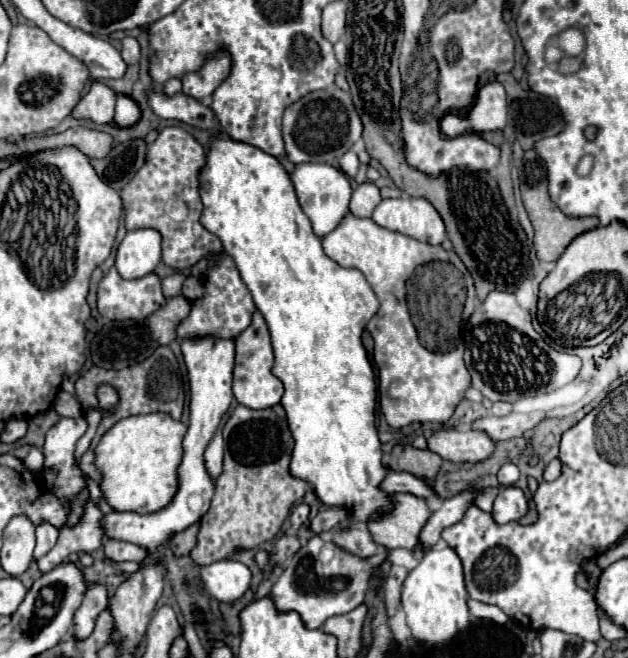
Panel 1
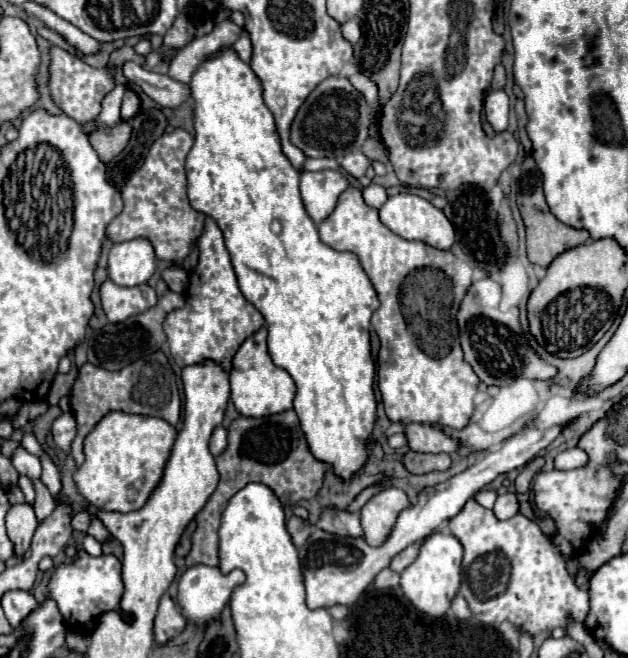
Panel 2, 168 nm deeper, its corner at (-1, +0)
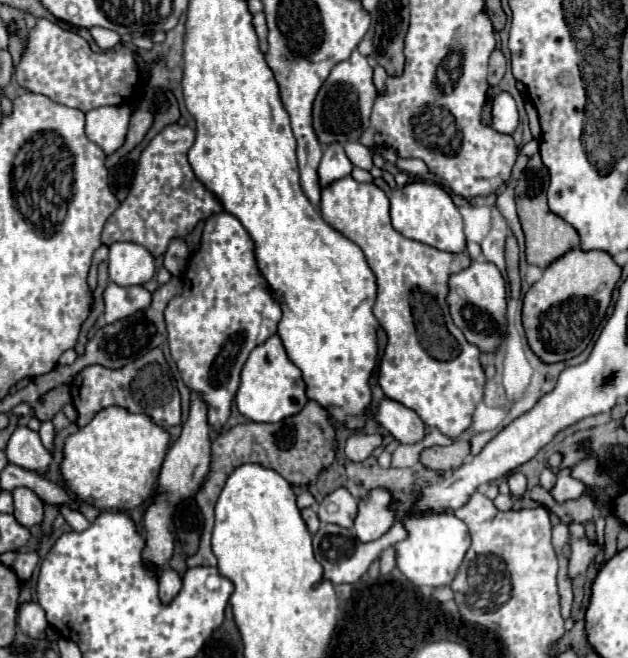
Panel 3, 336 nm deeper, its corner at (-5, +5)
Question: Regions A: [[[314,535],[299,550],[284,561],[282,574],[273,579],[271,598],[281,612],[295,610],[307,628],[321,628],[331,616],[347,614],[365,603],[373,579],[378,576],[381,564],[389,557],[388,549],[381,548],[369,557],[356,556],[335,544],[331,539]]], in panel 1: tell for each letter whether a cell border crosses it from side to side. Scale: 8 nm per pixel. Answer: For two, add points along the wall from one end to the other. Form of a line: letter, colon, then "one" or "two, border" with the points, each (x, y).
A: one

